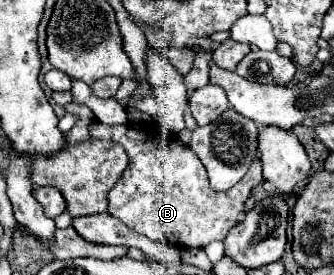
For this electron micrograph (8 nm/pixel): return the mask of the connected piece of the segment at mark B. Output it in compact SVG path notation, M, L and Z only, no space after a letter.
M95 121L89 125L89 133L97 139L121 143L129 155L127 169L107 193L109 215L153 241L167 241L175 247L205 247L215 239L223 241L229 229L245 217L245 201L251 189L263 181L261 163L255 159L237 185L227 191L213 191L207 181L207 171L195 153L155 121L139 127L113 127Z

